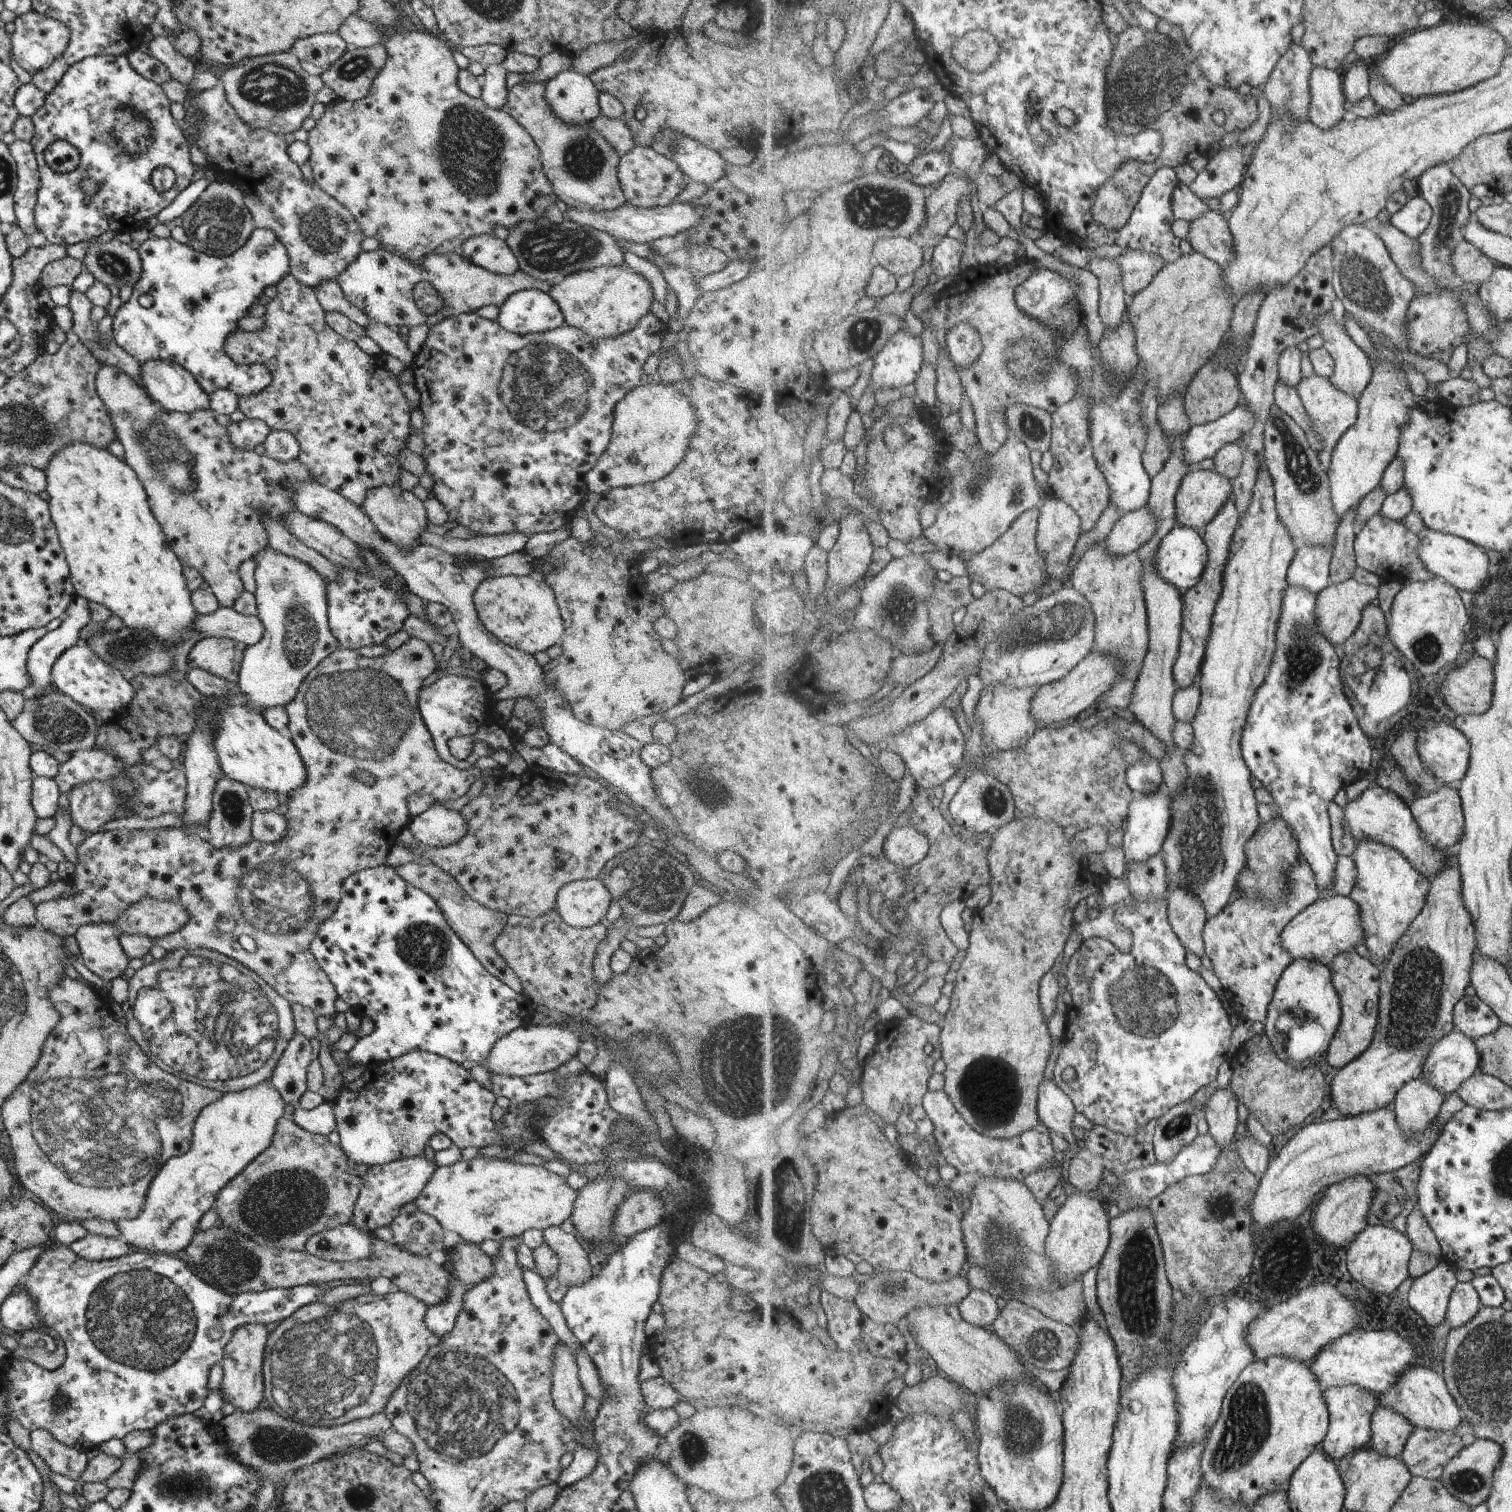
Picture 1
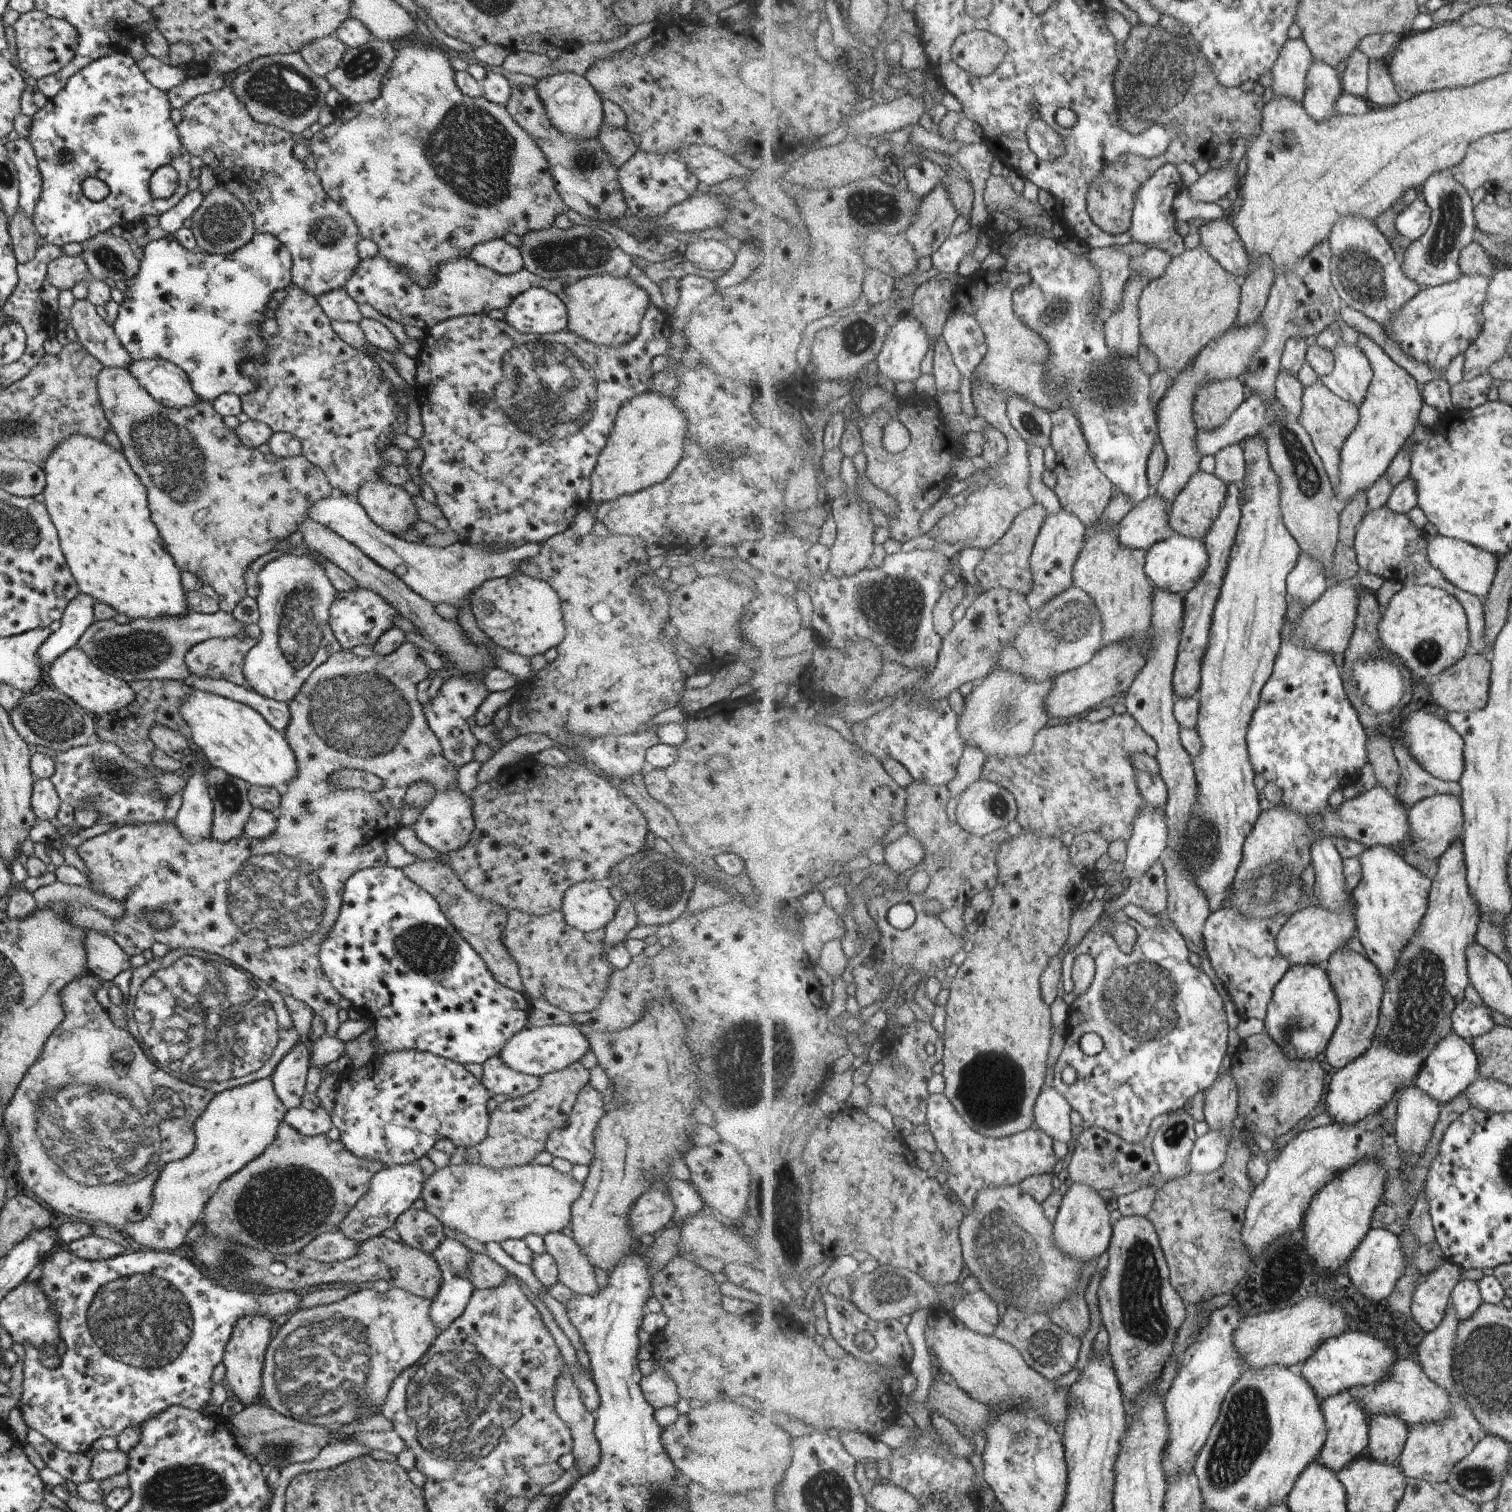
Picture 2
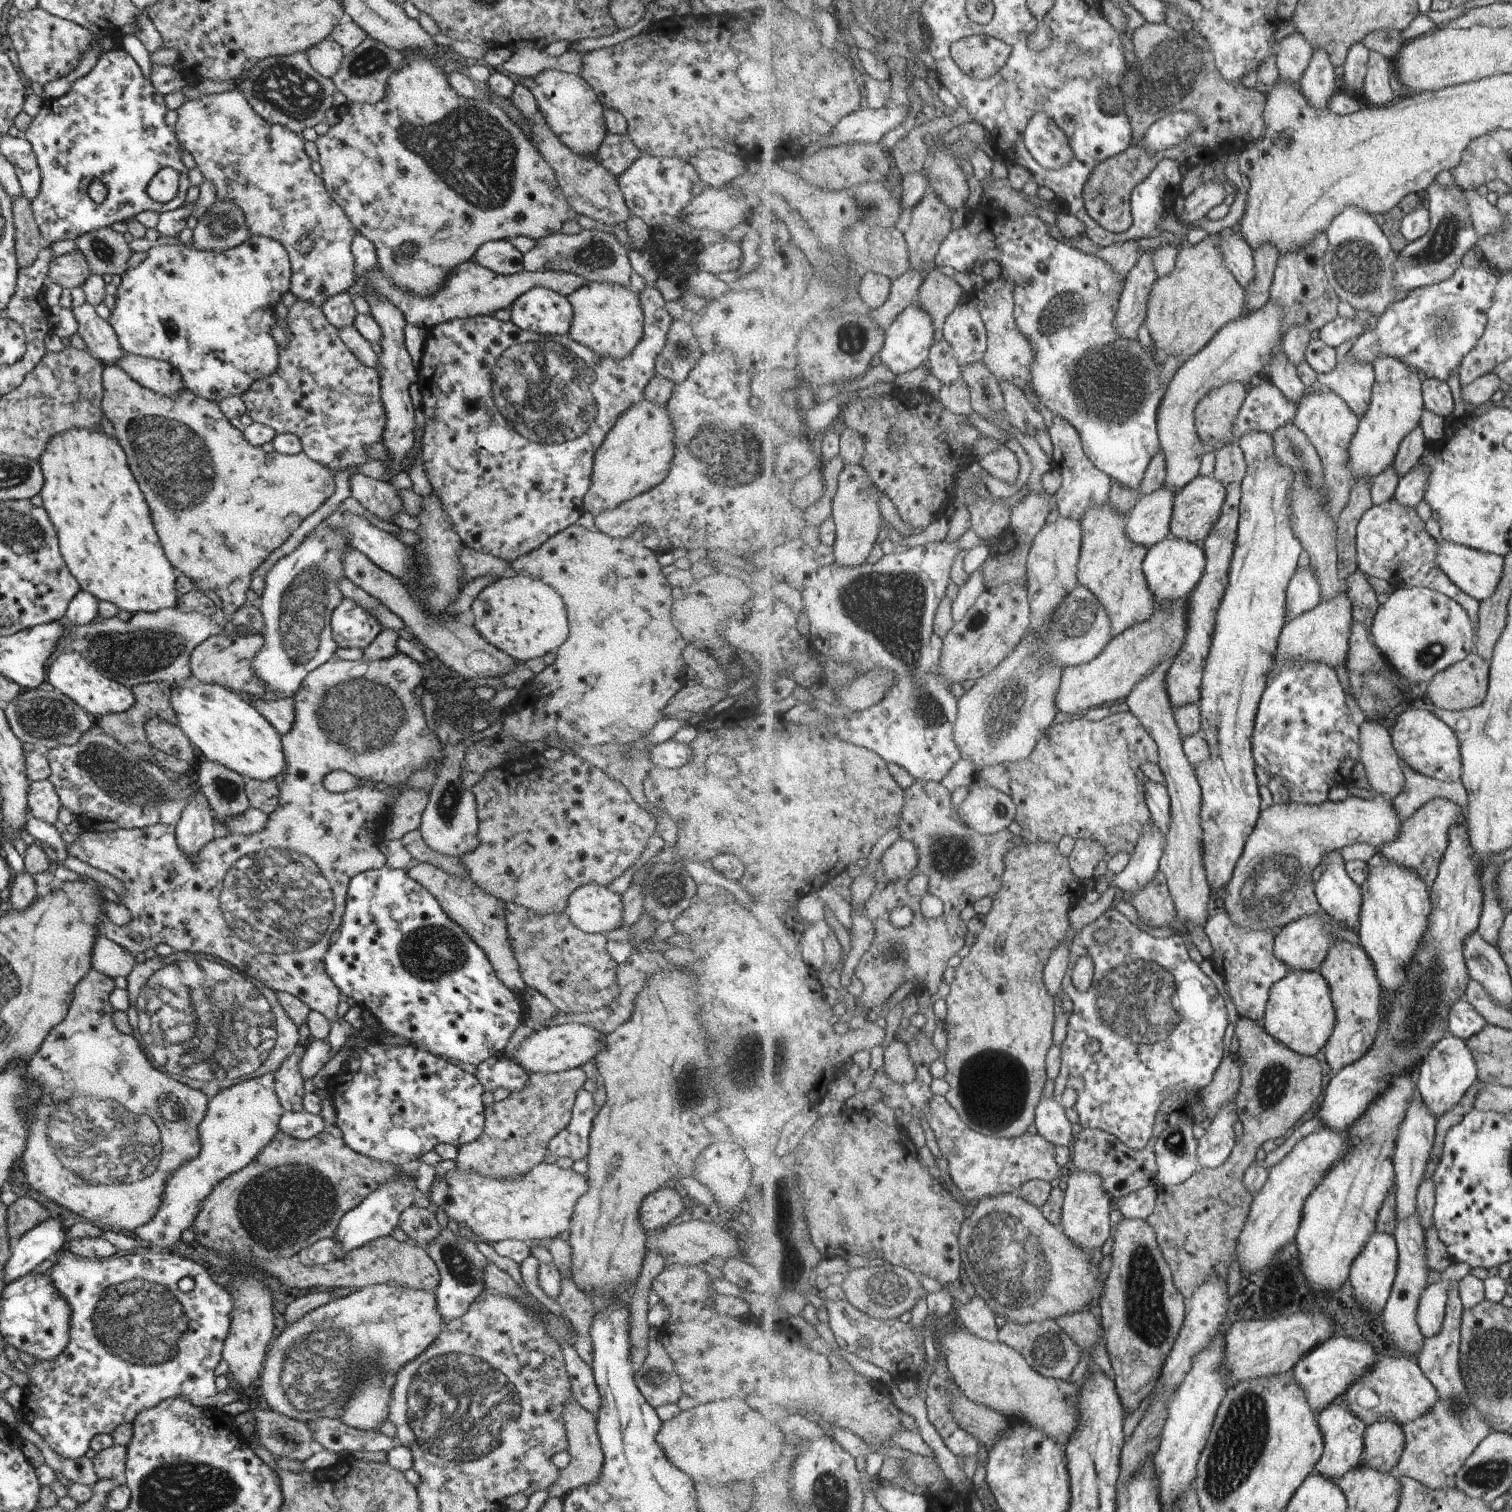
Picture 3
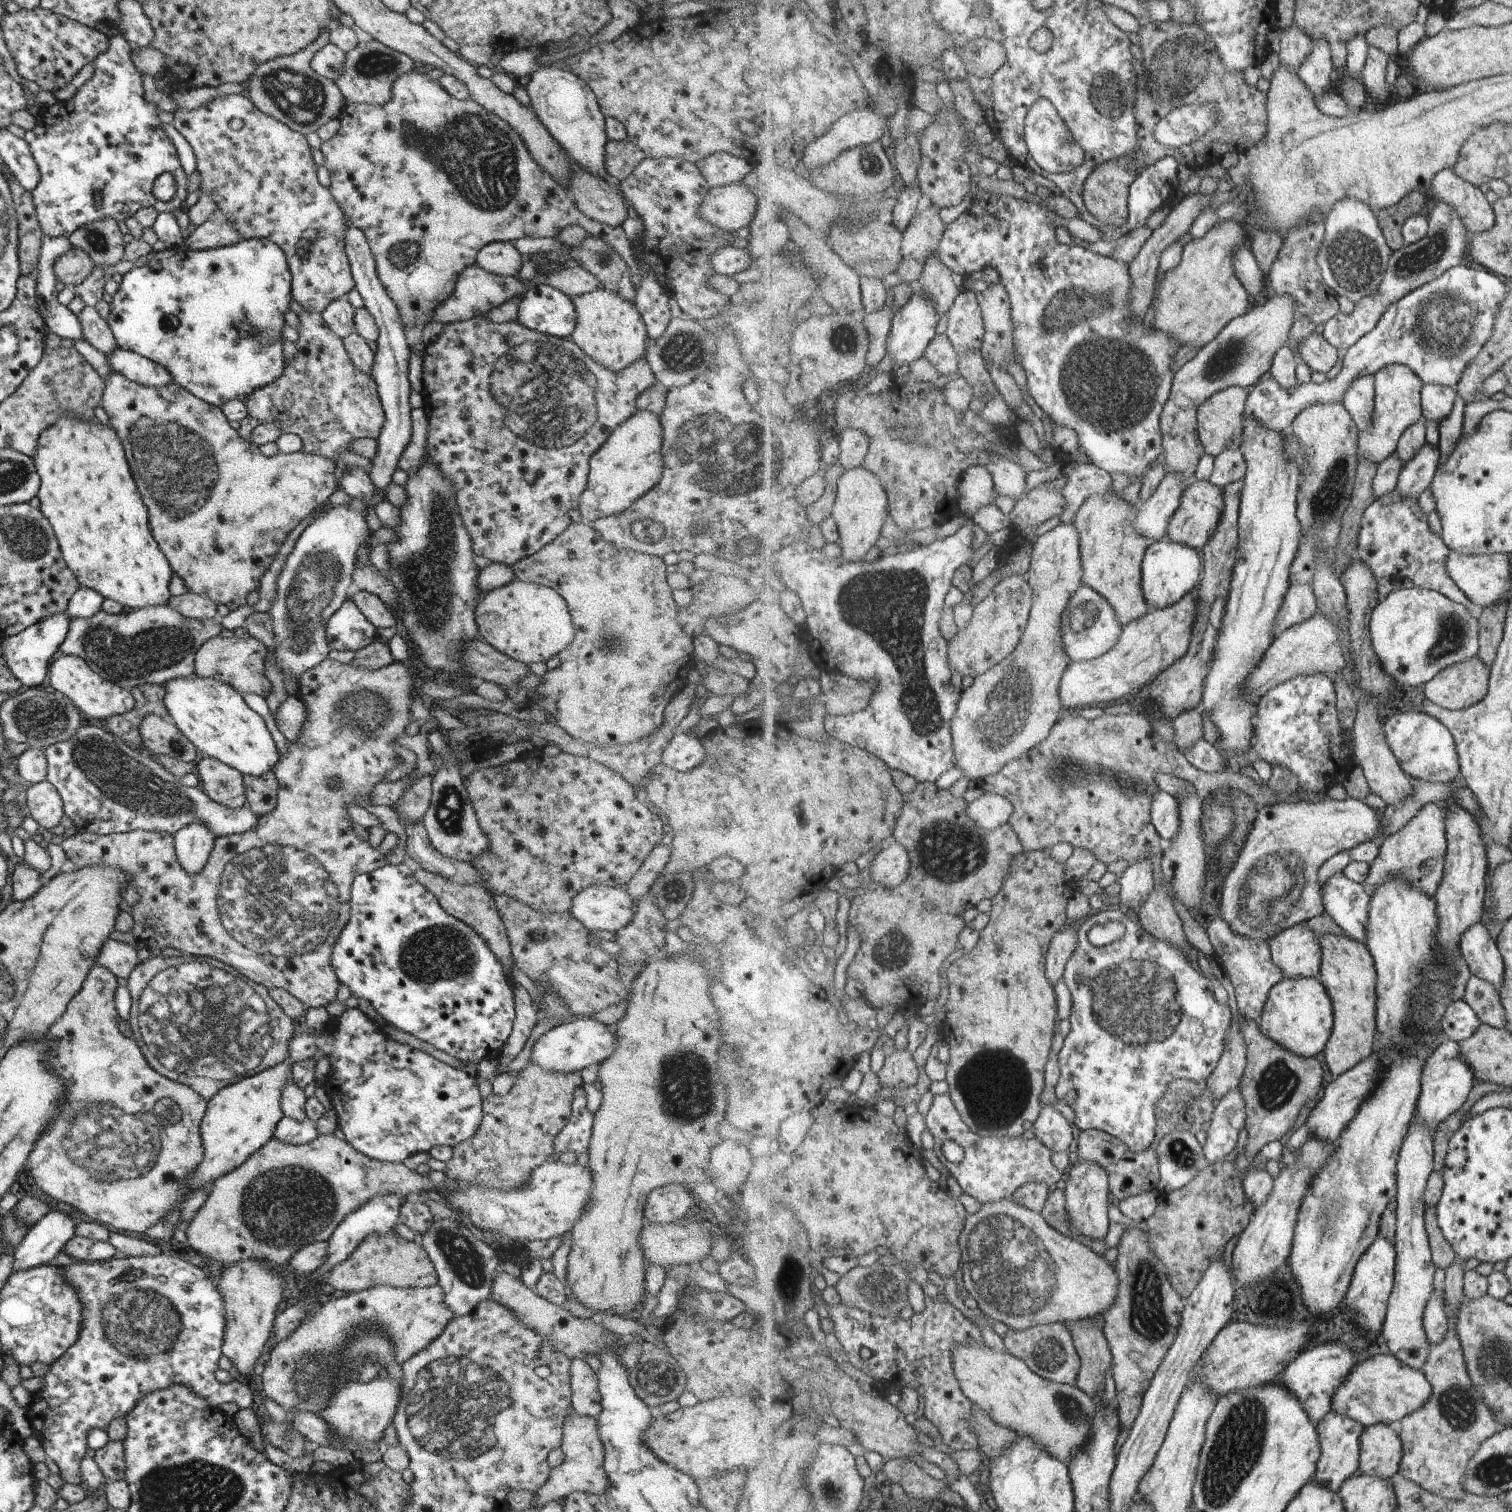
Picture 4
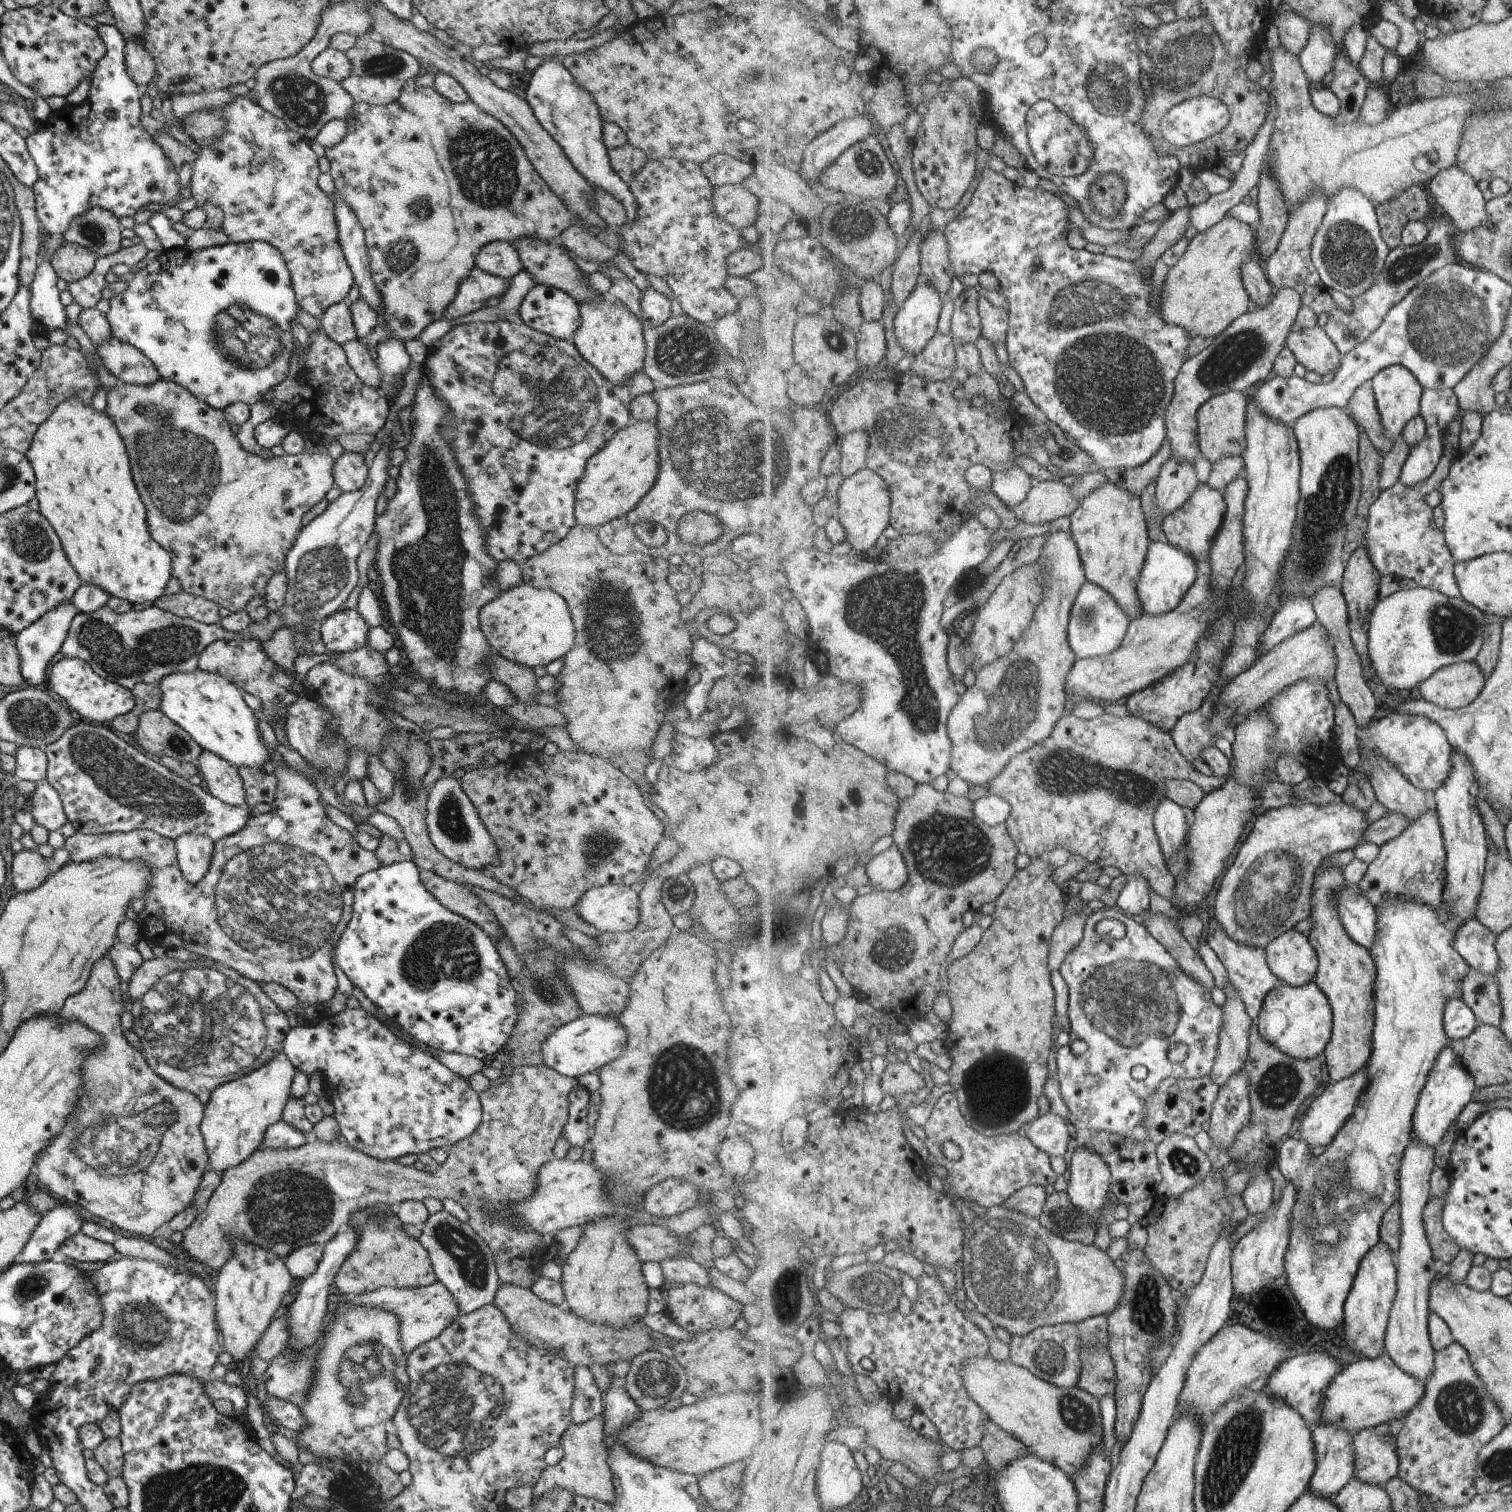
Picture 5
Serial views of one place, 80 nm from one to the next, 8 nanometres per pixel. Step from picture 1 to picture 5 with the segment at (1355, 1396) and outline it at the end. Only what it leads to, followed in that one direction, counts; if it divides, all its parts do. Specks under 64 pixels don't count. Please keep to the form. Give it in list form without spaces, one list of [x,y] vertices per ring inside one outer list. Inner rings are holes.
[[[1319,1424],[1314,1431],[1317,1468],[1311,1479],[1309,1491],[1333,1501],[1353,1477],[1356,1476],[1354,1434],[1342,1428],[1342,1425]]]

